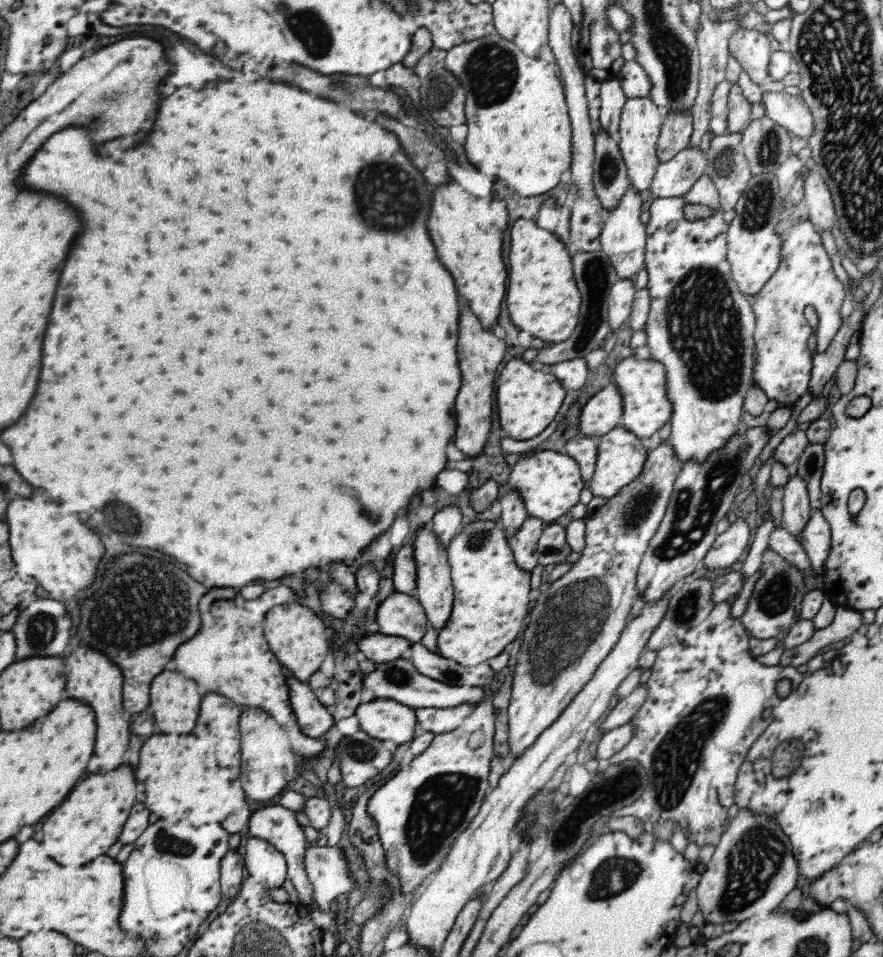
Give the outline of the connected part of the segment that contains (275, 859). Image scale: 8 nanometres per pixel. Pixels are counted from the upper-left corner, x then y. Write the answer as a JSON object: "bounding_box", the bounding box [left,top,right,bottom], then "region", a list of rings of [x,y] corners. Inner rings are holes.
{"bounding_box":[244,838,287,888],"region":[[[248,838],[244,863],[250,876],[266,888],[283,888],[287,878],[286,857],[266,840]]]}

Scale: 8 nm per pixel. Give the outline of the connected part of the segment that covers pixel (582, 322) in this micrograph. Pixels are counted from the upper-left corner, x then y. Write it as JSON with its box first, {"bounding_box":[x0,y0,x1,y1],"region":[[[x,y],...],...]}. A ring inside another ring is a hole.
{"bounding_box":[536,249,618,367],"region":[[[601,249],[593,252],[576,251],[572,252],[573,272],[578,274],[576,282],[578,288],[582,288],[582,307],[580,307],[580,315],[578,316],[578,324],[574,328],[572,334],[566,338],[566,342],[556,342],[552,346],[545,346],[538,350],[540,352],[536,360],[543,363],[546,367],[560,362],[574,360],[574,358],[585,358],[591,350],[599,348],[602,340],[606,338],[606,334],[611,332],[608,325],[608,306],[609,295],[618,280],[616,270],[608,257]]]}

